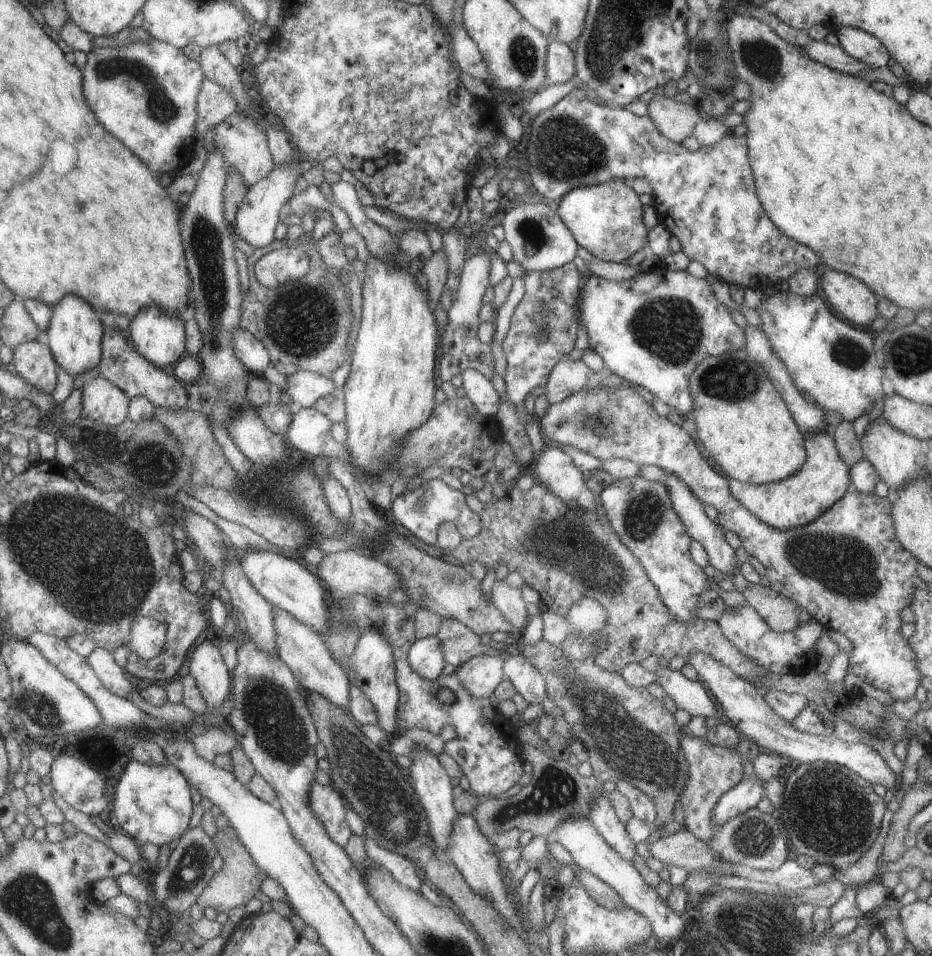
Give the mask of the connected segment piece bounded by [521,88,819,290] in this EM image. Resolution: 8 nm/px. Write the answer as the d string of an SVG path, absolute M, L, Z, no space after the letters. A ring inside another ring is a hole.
M574 88L569 94L563 96L557 104L541 110L539 114L530 119L529 134L525 141L522 141L521 148L525 151L525 156L529 169L529 180L533 185L533 189L543 196L546 201L558 202L564 194L567 194L569 190L573 188L579 188L579 186L595 186L595 184L603 184L603 182L609 182L609 180L615 180L615 178L621 178L621 180L627 180L628 178L645 178L651 186L651 196L654 201L654 209L658 220L662 223L662 226L678 239L681 245L681 251L689 261L697 261L707 271L709 275L717 278L720 281L727 283L728 285L736 285L740 288L749 288L753 290L765 290L767 287L778 286L780 282L789 280L790 274L797 272L797 268L805 268L805 270L814 270L815 266L819 263L817 256L813 250L809 250L805 246L798 244L795 240L789 239L784 236L772 223L767 214L763 211L757 196L755 195L754 181L751 168L749 167L749 158L747 157L747 138L745 136L731 136L731 134L724 135L719 138L712 146L700 146L695 152L689 152L681 144L676 144L671 140L668 140L665 136L659 133L659 130L655 127L655 124L648 118L648 116L635 116L626 107L611 107L595 104L591 102L587 96L579 89Z

